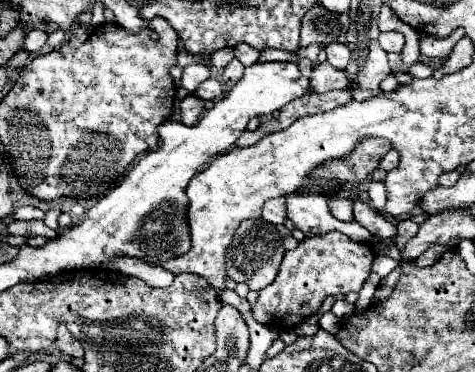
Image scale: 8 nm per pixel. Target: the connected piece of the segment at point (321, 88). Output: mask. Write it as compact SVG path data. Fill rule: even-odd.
M328 62L318 64L310 76L310 90L318 94L336 90L336 88L346 88L348 84L350 84L348 76L342 70L336 70L334 66L330 66Z

